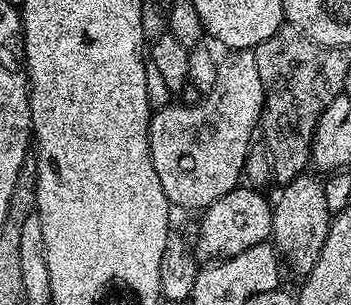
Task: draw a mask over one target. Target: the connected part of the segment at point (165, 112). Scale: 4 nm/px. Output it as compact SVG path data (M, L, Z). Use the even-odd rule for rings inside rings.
M234 49L223 54L218 61L218 79L213 89L208 92L204 101L197 106L186 106L181 103L168 105L165 109L157 108L152 114L152 120L148 123L148 138L150 139L150 155L154 163L154 171L158 171L158 180L162 183L162 191L166 191L169 206L176 207L181 205L184 209L197 209L203 211L208 206L213 205L218 199L222 199L231 189L237 188L241 184L242 174L244 172L244 160L248 154L248 146L253 144L254 137L252 132L257 132L264 116L264 84L262 75L258 75L258 59L255 49Z

